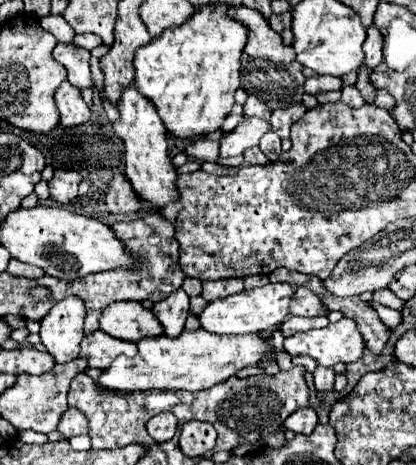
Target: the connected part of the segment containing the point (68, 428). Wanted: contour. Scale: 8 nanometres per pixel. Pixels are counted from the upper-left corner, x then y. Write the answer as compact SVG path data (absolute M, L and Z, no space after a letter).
M68 408L68 410L60 416L58 432L62 432L66 438L78 436L78 434L88 434L88 420L84 418L84 414L80 414L80 410Z

